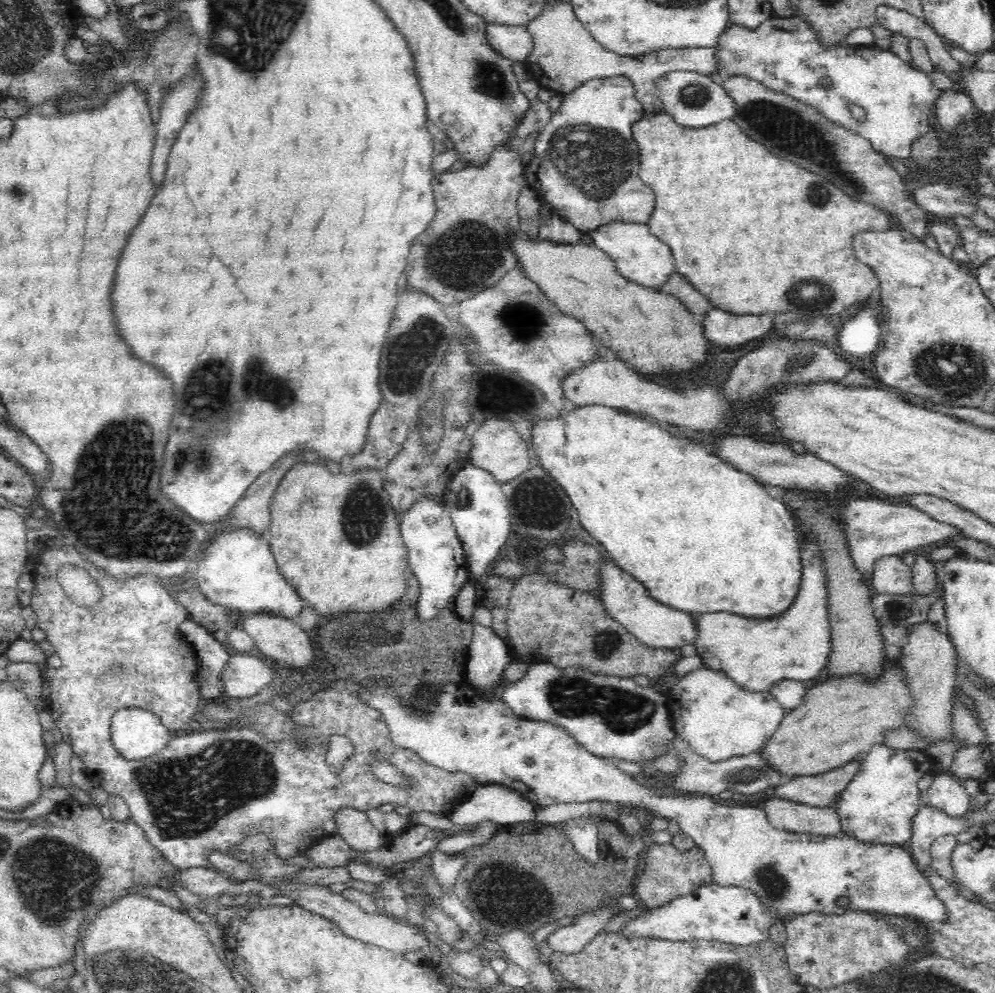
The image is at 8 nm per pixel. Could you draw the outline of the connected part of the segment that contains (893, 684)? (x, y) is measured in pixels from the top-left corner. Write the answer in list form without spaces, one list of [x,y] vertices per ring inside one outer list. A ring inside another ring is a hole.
[[[897,660],[888,662],[882,676],[874,682],[859,674],[834,677],[808,690],[798,708],[787,710],[778,730],[759,752],[770,767],[789,778],[822,774],[865,756],[872,746],[883,744],[886,732],[906,727],[907,715],[914,706],[907,677]]]

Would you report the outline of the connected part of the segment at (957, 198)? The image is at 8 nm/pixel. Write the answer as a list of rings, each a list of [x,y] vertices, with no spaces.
[[[928,184],[928,186],[919,187],[918,190],[912,192],[914,201],[926,213],[936,216],[965,216],[970,219],[976,213],[976,208],[979,208],[977,194],[972,194],[966,186],[950,186],[950,184]]]

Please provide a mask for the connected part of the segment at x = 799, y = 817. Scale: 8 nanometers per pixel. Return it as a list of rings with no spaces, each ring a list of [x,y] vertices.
[[[774,797],[766,802],[766,806],[761,807],[770,824],[778,830],[822,836],[838,836],[842,832],[840,816],[834,805],[810,807]]]

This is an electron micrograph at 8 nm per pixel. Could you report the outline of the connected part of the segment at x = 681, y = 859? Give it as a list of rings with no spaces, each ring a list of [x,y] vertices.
[[[649,842],[649,848],[644,854],[644,870],[635,878],[635,892],[646,908],[653,909],[665,905],[667,902],[686,896],[699,886],[708,886],[713,882],[712,867],[706,860],[704,851],[694,845],[689,851],[678,851],[670,842],[658,844]]]

